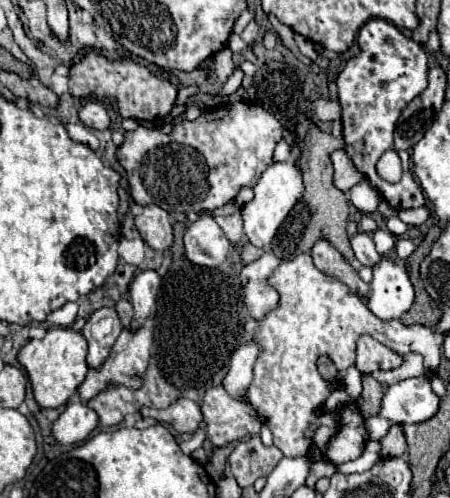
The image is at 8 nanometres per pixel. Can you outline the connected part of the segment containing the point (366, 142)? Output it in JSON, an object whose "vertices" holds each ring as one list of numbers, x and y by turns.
{"vertices":[[372,18,368,20,358,34,360,52,346,62,342,72,336,78,338,84,338,100,342,106,342,126,344,126,344,142,346,152,352,158,358,172,370,182,374,190,378,190,384,200,394,210,408,210,426,204,422,188,416,184,410,172,410,156,406,150,400,150,400,160,404,168,404,176,398,184,388,184,376,174,378,158,394,146,394,128,406,104,426,90,428,80,428,60,422,44,404,36,394,24]]}

